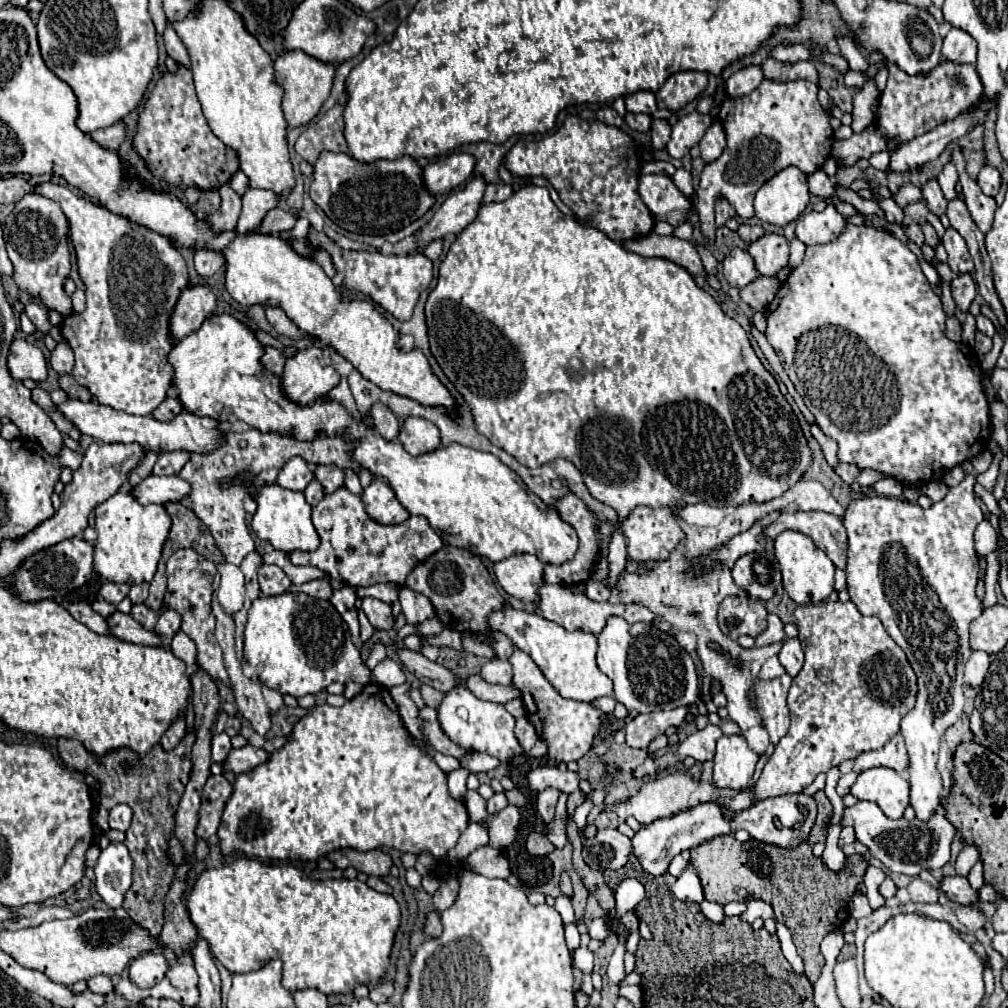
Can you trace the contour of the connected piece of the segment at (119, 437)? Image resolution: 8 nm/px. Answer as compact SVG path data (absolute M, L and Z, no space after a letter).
M68 398L62 404L54 406L56 412L60 412L80 434L92 436L100 442L138 442L146 450L160 450L160 452L172 452L172 450L188 450L188 452L210 452L218 442L222 442L222 430L216 420L212 418L200 418L196 414L190 414L182 410L174 422L158 422L152 416L132 416L126 412L112 410L108 406L102 406L98 402L80 402Z

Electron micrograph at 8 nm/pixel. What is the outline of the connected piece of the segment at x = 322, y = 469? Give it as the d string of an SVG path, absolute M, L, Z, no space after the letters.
M330 464L330 466L318 466L316 472L314 472L314 476L316 476L316 480L322 482L326 494L330 494L330 492L338 490L340 486L344 486L344 470L338 468L338 466L334 466L334 464Z

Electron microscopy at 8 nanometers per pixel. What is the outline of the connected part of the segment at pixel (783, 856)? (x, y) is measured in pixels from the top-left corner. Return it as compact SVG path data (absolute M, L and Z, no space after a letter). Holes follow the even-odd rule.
M732 834L716 836L712 840L702 842L696 848L692 848L690 850L690 864L694 866L698 878L704 886L706 900L712 900L718 904L728 904L728 902L742 900L742 898L760 898L760 900L768 902L774 908L776 920L782 920L788 924L794 944L798 948L798 954L804 960L804 974L812 984L816 982L816 978L820 976L820 968L824 966L824 958L820 954L820 942L824 940L824 936L828 932L840 928L848 920L848 916L850 916L848 898L856 892L856 886L864 880L864 874L868 868L868 860L862 854L852 854L852 856L848 856L844 870L834 872L824 864L824 860L820 856L812 854L812 844L808 840L798 844L796 848L780 848L780 846L758 842L758 840L738 842ZM806 954L820 954L820 958L806 960Z

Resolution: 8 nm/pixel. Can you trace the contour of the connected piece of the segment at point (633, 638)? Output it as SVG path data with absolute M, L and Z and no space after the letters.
M610 616L604 630L598 634L598 668L614 682L614 696L622 702L628 712L654 712L654 710L672 710L678 706L688 706L698 700L698 678L692 656L674 640L672 634L660 630L656 624L628 624L620 616Z

